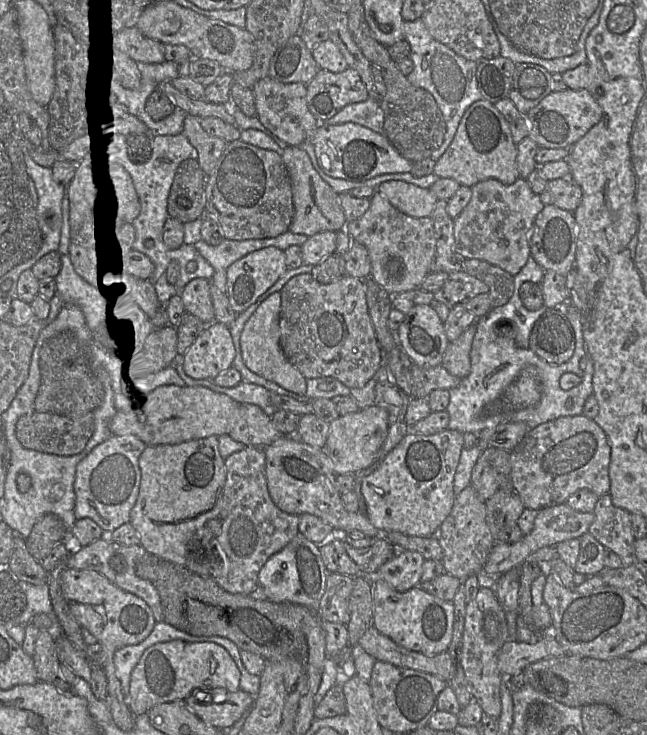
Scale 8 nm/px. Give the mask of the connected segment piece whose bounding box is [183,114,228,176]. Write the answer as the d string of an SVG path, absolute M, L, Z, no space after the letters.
M188 114L184 120L183 134L197 150L197 160L209 176L228 142L208 134L201 126L200 118L191 114Z

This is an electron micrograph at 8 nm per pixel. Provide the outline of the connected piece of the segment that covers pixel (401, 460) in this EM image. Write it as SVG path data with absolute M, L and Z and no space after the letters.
M447 428L432 435L422 435L410 430L383 458L379 467L362 479L361 493L370 523L382 533L396 531L408 536L437 536L455 502L454 476L463 449L464 434L457 430Z

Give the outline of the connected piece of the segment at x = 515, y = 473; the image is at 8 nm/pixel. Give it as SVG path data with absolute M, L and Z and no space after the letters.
M585 415L563 416L530 428L521 442L510 451L510 481L524 507L539 511L545 507L566 503L580 489L588 489L598 497L609 494L610 459L611 447L608 438L594 419Z

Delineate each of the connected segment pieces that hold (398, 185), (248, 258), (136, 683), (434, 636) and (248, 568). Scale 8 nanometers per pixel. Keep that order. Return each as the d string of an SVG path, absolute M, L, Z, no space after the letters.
M399 180L385 181L376 191L399 211L416 218L431 217L438 200L429 188Z
M269 246L251 252L226 270L227 291L233 310L239 314L253 305L287 271L285 252Z
M172 640L154 644L142 654L131 672L130 689L126 704L133 715L147 713L153 706L177 700L185 701L190 695L196 700L209 697L215 689L226 692L239 690L240 672L229 655L220 645L212 642L188 642Z
M373 578L373 626L397 644L435 656L448 650L453 637L454 606L426 592L421 586L406 592L398 592L384 580Z
M248 447L224 460L226 480L222 492L222 509L219 514L221 532L210 541L221 558L221 567L208 571L209 578L231 594L250 595L258 586L258 574L265 562L285 547L298 533L299 516L280 510L271 500L266 483L265 447Z

